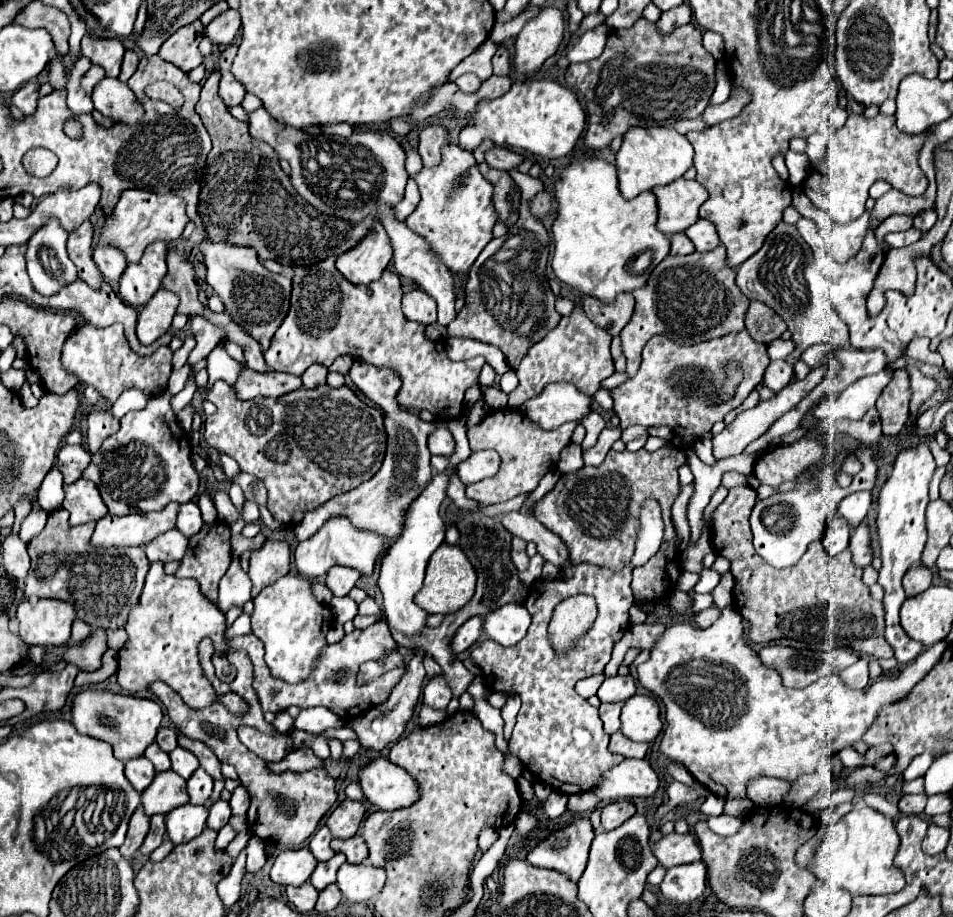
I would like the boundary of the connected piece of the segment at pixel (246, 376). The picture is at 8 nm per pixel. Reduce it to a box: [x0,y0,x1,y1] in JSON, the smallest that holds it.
[233,368,301,400]

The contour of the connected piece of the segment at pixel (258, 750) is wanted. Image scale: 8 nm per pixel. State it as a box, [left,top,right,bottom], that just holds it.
[237,726,295,762]

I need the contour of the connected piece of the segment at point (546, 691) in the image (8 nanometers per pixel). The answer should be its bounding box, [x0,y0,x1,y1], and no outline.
[471,564,633,794]

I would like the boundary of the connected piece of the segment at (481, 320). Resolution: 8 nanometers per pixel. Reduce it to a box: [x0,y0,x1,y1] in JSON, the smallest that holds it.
[447,170,561,368]

